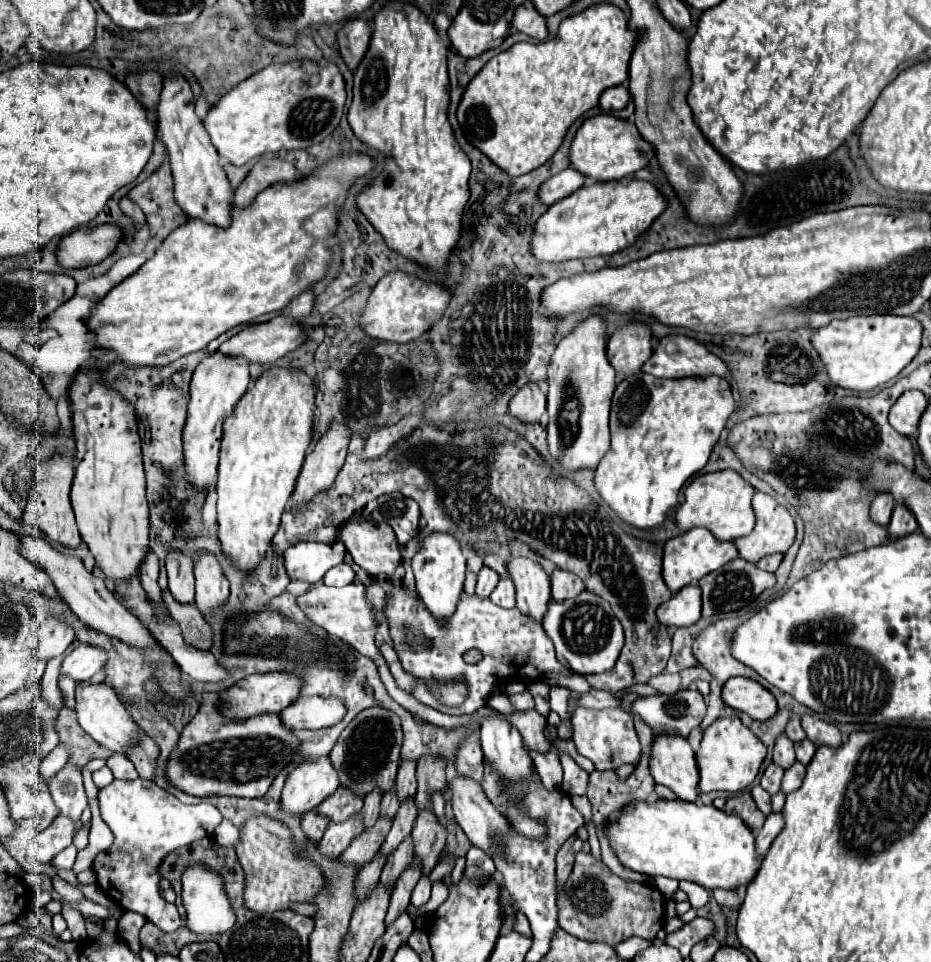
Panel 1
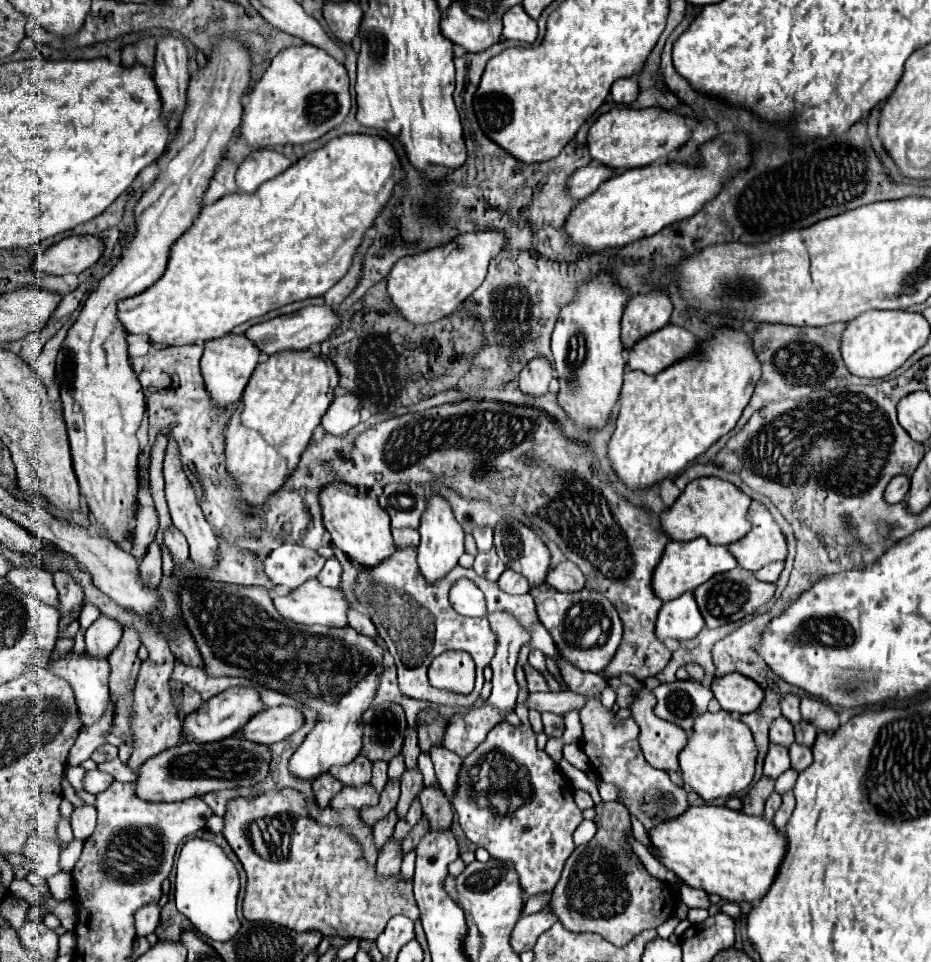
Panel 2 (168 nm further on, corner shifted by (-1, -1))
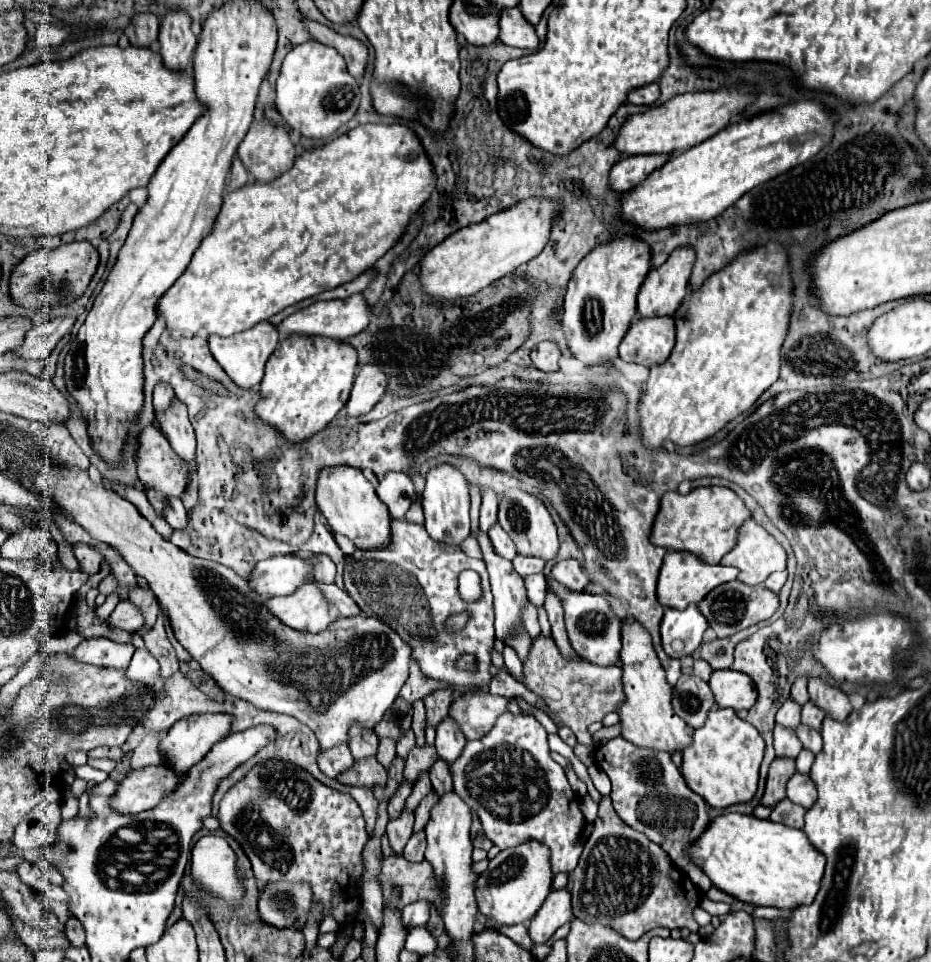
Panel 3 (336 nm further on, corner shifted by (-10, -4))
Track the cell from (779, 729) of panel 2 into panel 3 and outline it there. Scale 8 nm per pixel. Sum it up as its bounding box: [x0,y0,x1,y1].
[777,697,801,729]

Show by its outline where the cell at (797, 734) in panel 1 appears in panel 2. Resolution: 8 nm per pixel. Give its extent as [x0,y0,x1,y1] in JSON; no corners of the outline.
[782,694,800,724]

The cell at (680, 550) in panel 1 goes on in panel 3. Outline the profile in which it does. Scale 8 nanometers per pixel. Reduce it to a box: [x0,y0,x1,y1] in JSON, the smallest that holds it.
[657,551,737,609]

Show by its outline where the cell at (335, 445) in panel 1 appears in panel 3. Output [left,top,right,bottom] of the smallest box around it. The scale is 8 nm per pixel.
[345,363,387,417]

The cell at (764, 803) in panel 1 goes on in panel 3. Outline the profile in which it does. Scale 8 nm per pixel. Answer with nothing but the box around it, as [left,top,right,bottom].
[771,799,807,829]

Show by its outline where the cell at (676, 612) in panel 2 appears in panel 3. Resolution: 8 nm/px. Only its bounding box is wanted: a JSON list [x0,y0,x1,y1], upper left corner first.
[661,605,707,659]

